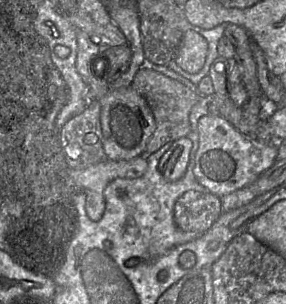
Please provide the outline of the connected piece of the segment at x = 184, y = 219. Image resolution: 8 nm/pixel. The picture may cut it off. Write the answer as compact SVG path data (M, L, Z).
M187 191L174 206L174 222L183 232L203 235L222 213L218 195L211 192Z

